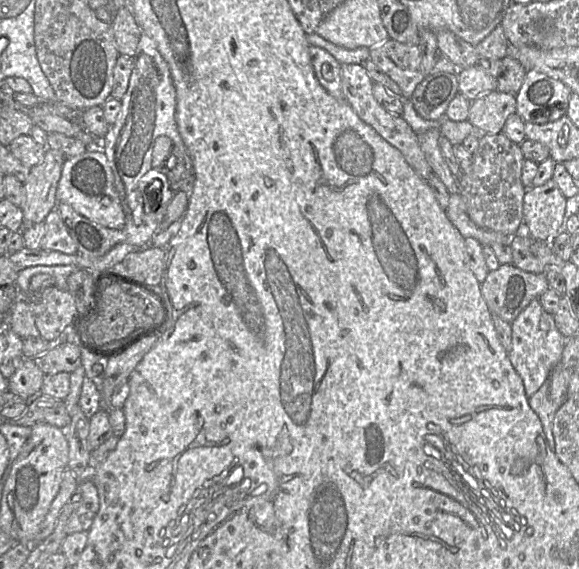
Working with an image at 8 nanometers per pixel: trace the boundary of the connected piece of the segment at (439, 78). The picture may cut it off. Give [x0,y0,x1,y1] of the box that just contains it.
[409,73,458,120]

